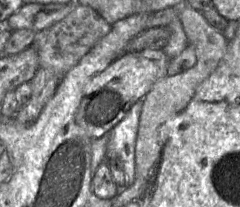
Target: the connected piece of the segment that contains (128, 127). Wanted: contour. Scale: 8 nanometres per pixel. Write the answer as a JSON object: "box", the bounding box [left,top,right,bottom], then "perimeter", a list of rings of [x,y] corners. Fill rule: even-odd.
{"box":[106,102,142,187],"perimeter":[[[142,102],[135,103],[126,116],[110,131],[107,145],[106,161],[116,160],[121,163],[124,172],[125,187],[130,186],[136,179],[135,176],[135,144],[142,110]]]}

